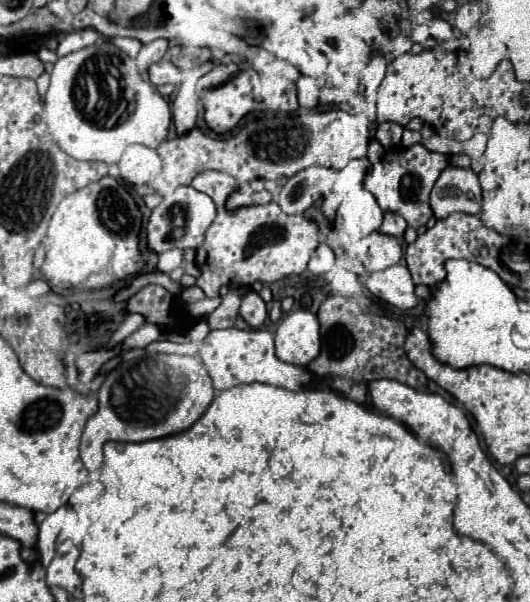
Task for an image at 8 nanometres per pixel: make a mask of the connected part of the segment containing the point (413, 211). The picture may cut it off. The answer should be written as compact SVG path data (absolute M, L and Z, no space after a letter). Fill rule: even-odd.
M413 144L409 148L387 152L377 164L371 166L371 170L365 176L365 188L373 192L377 204L381 204L383 212L399 212L409 226L419 228L425 226L427 220L433 216L429 208L429 192L441 174L441 170L447 166L445 154L429 152L423 144Z

